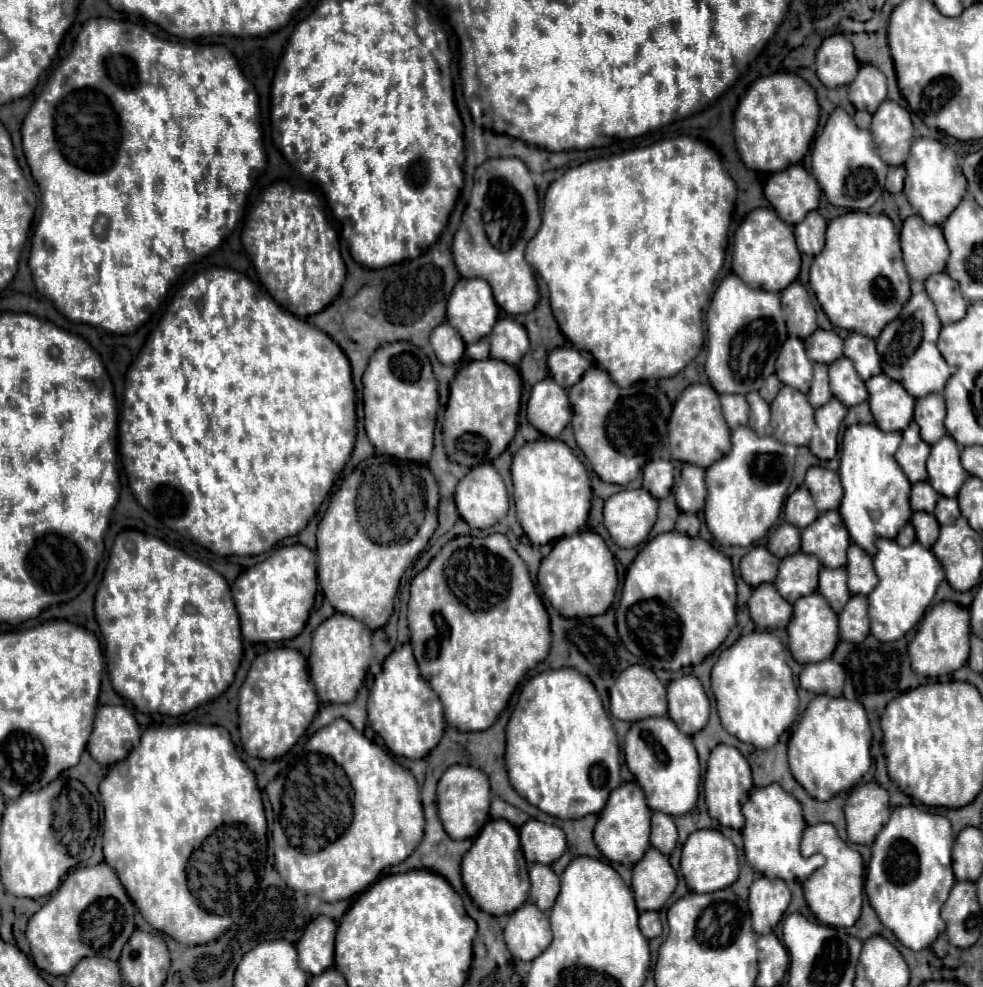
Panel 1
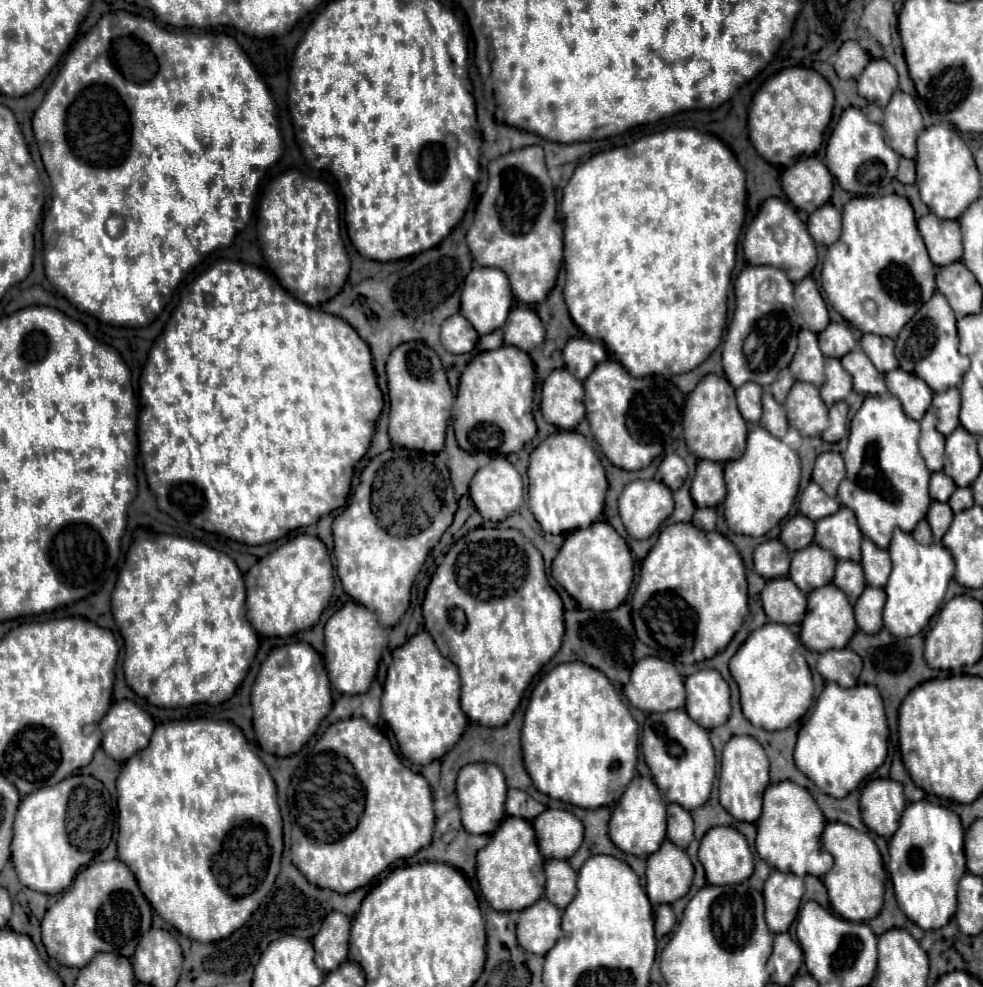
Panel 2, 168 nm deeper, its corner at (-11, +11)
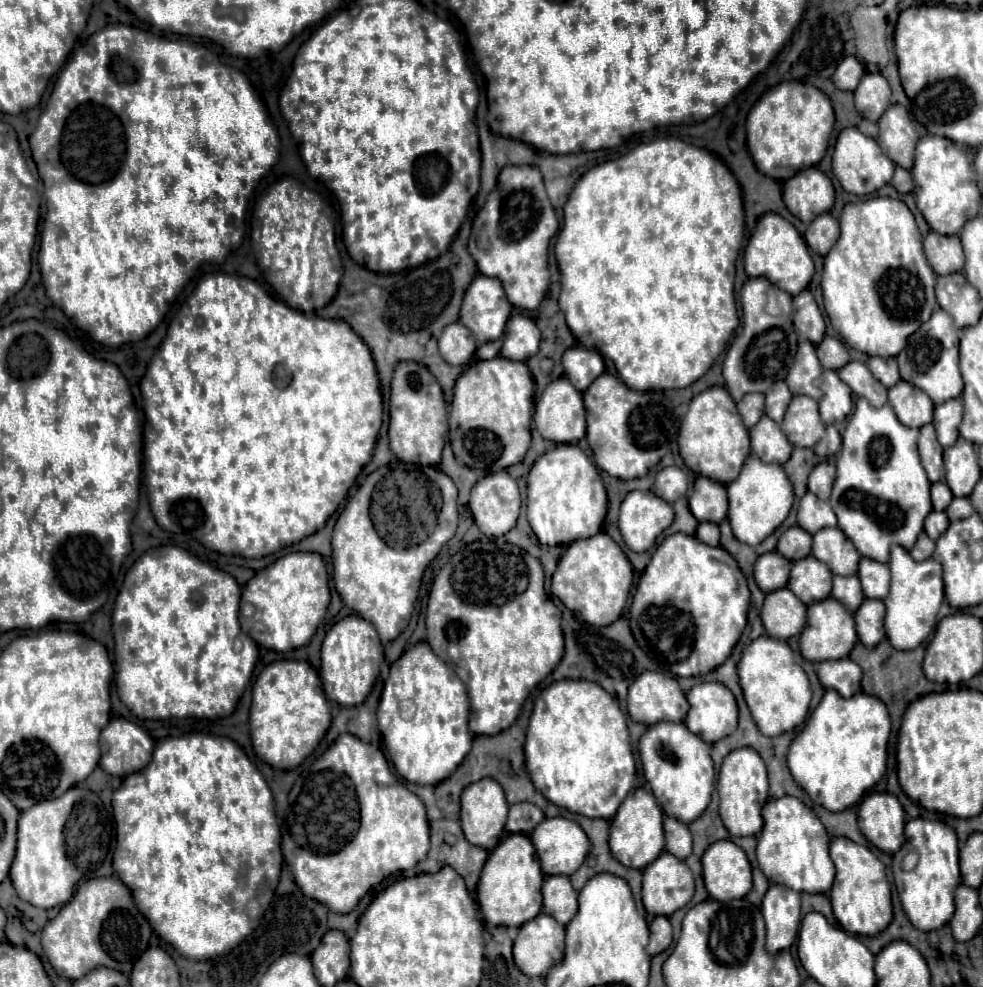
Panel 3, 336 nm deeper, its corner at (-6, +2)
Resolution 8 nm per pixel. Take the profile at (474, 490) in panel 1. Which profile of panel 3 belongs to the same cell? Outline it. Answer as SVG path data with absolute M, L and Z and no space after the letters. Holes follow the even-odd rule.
M490 473L482 477L470 495L470 511L474 523L488 537L506 535L520 515L520 491L516 481L506 473Z

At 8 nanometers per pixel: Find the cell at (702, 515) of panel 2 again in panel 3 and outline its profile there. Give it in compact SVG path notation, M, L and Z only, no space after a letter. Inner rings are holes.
M700 523L700 529L696 531L696 539L710 547L718 547L720 541L720 529L716 523Z

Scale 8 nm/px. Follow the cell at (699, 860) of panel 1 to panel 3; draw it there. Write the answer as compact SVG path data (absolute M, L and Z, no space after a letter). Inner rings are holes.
M716 841L702 857L704 883L712 899L742 899L752 889L752 869L746 853L732 841Z

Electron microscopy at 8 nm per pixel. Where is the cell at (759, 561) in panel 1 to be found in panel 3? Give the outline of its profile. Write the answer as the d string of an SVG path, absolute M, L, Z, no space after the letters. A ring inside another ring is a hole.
M776 551L764 553L758 557L758 561L754 565L754 579L764 593L772 593L776 589L786 587L790 567L792 567L792 563L784 557L780 557L780 553L776 553Z

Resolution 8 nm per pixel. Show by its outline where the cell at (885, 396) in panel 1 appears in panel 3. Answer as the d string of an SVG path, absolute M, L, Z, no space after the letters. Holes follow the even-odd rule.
M898 381L892 389L888 389L888 401L894 407L900 423L914 429L932 423L934 403L922 389L916 389L912 383Z

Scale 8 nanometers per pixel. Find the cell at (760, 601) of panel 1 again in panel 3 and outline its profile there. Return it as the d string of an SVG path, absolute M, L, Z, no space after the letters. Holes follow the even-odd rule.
M784 587L766 595L760 617L770 637L790 639L800 635L806 625L806 605Z

